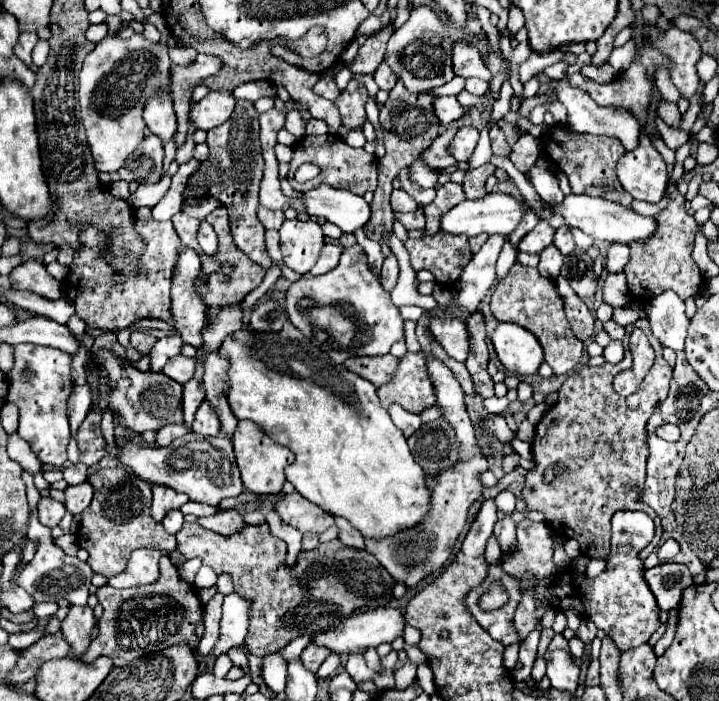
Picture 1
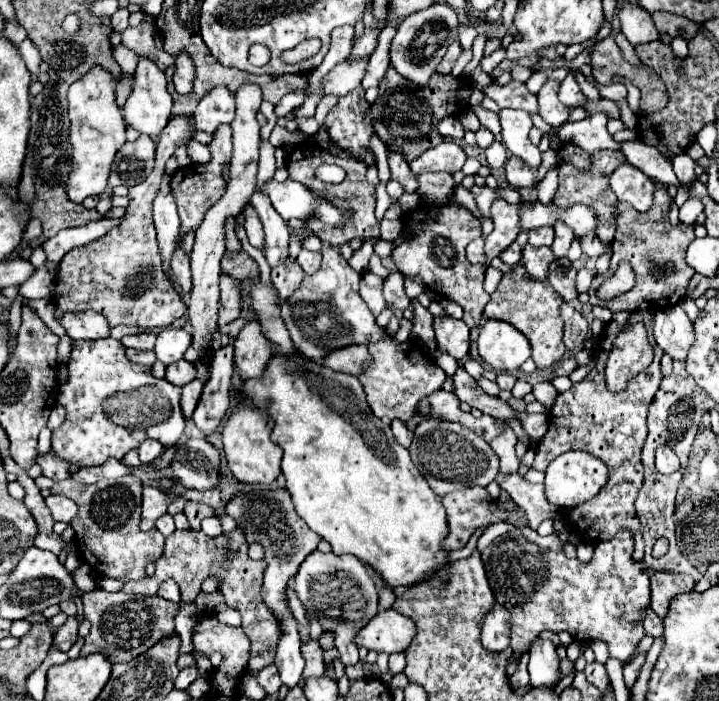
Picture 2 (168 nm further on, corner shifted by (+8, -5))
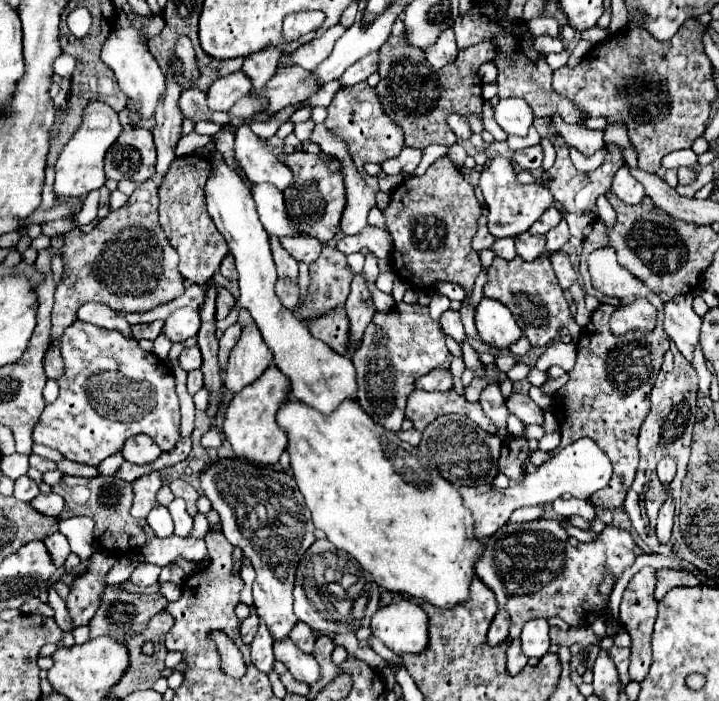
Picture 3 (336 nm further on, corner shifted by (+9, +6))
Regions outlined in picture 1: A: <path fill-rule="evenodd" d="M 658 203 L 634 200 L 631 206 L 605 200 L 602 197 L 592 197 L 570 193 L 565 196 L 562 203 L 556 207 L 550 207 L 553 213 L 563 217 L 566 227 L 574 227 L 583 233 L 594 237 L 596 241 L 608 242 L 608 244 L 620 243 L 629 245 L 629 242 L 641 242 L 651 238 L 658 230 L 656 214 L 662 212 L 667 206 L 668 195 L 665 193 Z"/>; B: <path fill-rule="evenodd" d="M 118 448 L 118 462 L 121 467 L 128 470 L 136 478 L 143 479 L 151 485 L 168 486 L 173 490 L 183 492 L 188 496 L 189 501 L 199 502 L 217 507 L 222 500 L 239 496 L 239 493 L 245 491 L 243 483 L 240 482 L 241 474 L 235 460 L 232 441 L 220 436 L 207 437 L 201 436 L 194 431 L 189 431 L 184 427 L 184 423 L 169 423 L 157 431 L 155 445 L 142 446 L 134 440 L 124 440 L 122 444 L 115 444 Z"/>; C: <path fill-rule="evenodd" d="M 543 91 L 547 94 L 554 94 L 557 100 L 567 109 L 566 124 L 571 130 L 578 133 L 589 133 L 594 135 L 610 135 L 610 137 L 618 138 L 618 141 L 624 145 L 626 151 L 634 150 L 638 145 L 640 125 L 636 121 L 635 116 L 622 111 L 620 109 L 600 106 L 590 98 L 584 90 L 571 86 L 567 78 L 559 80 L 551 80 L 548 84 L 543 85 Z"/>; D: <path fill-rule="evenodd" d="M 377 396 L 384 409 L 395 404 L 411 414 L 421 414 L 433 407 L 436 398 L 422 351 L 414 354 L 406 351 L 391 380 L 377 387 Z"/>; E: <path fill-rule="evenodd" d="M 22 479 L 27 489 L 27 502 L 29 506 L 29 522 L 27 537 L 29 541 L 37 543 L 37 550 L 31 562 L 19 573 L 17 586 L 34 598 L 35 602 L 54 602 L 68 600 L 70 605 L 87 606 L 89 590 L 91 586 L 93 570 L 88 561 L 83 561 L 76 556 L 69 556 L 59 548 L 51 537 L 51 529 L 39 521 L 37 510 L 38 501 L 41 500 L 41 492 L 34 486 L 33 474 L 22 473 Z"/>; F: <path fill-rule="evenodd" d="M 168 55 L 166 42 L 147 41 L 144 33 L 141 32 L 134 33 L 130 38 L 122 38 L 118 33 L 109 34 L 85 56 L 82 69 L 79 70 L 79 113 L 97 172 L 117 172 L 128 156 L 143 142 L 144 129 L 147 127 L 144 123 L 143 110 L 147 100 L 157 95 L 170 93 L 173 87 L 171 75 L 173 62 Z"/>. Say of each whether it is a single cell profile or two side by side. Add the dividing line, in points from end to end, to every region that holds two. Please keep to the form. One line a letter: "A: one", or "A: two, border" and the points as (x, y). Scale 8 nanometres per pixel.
A: two, border (629, 207), (637, 213), (654, 217)
B: two, border (189, 431), (176, 437), (167, 445), (155, 445)
C: one
D: one
E: one
F: one

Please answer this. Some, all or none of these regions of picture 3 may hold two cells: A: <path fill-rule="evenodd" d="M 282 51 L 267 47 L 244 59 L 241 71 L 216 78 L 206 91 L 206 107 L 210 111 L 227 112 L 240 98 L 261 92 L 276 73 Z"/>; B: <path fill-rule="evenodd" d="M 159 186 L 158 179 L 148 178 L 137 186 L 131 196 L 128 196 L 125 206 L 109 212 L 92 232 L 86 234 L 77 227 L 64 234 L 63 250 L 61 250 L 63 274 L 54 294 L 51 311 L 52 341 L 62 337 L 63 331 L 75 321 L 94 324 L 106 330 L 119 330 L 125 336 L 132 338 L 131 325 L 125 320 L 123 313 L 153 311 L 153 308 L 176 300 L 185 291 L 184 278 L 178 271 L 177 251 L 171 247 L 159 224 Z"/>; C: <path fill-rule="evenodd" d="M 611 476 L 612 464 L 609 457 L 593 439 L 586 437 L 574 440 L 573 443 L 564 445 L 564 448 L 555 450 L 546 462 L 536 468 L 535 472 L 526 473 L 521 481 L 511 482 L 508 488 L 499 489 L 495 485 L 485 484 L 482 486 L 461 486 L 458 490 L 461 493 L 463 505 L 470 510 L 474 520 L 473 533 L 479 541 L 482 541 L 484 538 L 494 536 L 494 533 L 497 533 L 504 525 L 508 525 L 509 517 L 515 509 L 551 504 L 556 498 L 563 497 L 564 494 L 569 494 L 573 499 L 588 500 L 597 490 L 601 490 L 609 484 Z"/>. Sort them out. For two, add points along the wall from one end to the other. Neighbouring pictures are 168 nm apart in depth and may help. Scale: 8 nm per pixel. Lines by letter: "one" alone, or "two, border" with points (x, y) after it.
A: two, border (240, 71), (249, 80), (248, 93)
B: two, border (122, 314), (105, 303), (92, 300), (83, 303), (76, 310), (76, 320)
C: one

